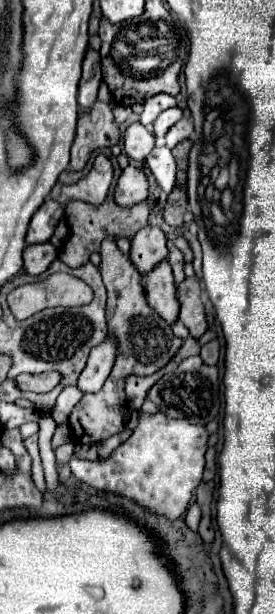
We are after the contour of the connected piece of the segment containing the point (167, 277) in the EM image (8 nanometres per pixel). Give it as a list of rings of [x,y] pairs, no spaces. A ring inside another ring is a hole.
[[[161,260],[151,272],[143,276],[143,288],[147,294],[149,306],[169,324],[173,324],[179,318],[179,300],[177,300],[177,288],[173,282],[173,272],[167,260]]]

